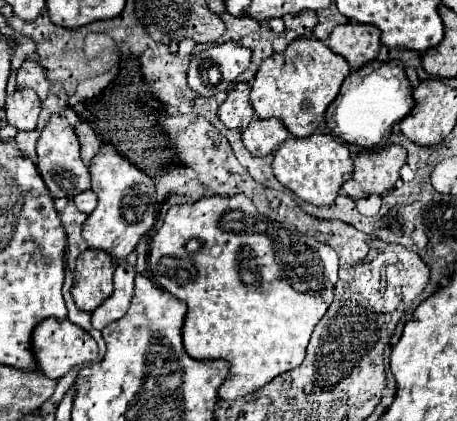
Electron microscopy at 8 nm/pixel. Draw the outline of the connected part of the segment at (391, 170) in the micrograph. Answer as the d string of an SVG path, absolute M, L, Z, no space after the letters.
M388 145L384 149L364 151L354 159L354 173L342 185L342 191L352 199L364 199L372 193L384 195L392 191L400 179L398 171L406 163L406 149Z

